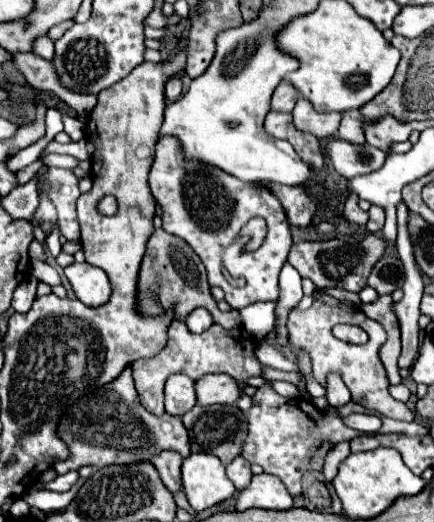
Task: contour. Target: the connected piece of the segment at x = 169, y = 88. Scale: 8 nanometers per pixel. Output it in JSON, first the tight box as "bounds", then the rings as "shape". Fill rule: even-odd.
{"bounds":[166,77,182,101],"shape":[[[172,77],[172,79],[166,83],[166,99],[168,99],[168,101],[176,101],[180,95],[182,95],[182,79]]]}

